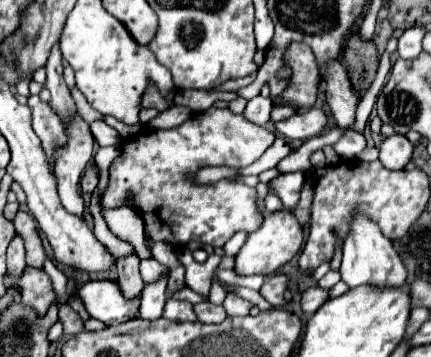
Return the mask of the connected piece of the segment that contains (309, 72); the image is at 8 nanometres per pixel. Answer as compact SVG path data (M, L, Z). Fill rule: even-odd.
M296 43L290 45L284 59L294 69L292 85L282 93L284 101L298 107L310 107L318 95L318 67L312 59L312 51L306 45Z

